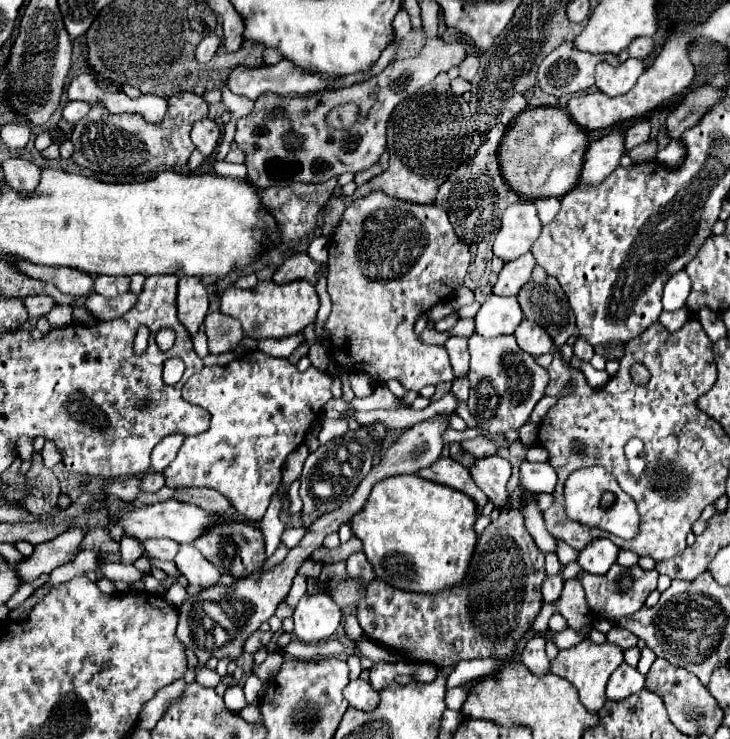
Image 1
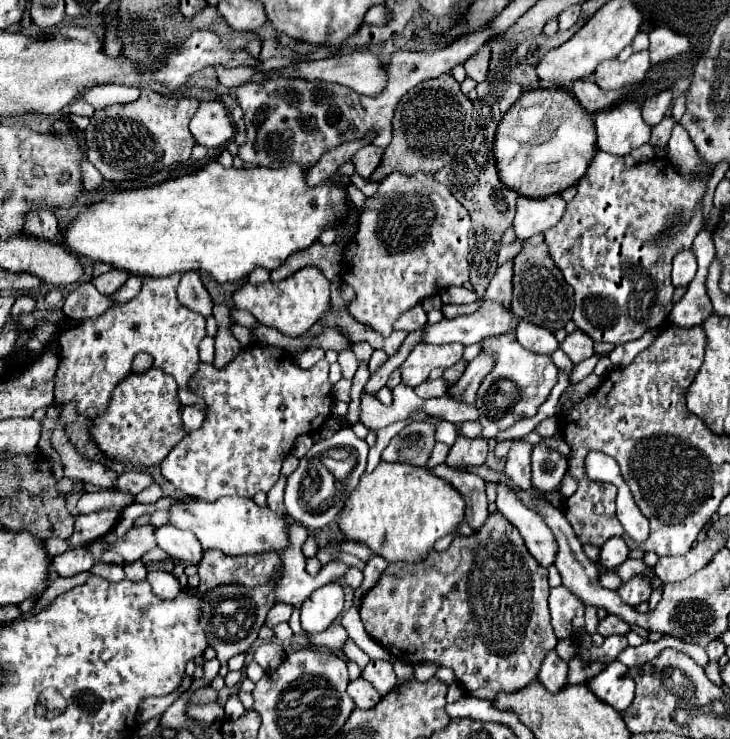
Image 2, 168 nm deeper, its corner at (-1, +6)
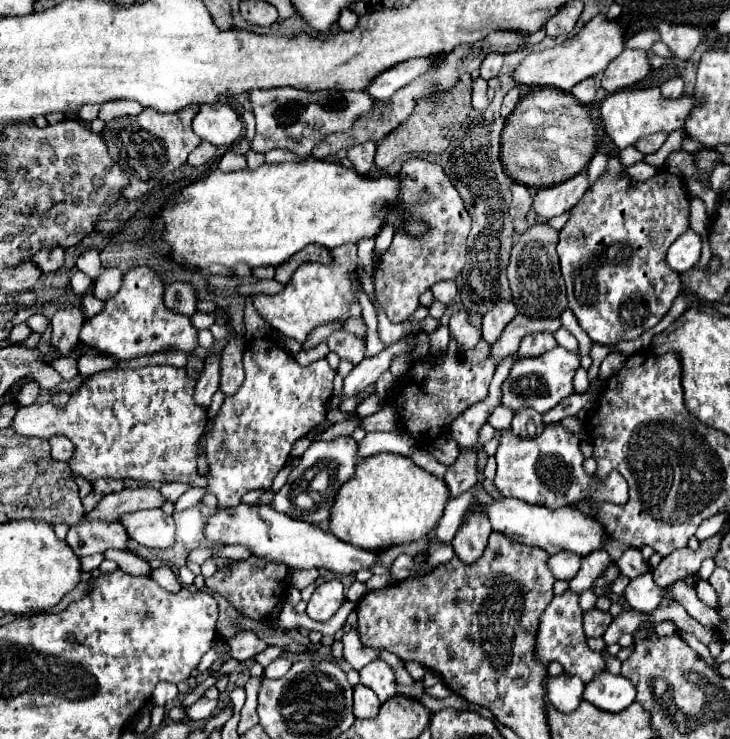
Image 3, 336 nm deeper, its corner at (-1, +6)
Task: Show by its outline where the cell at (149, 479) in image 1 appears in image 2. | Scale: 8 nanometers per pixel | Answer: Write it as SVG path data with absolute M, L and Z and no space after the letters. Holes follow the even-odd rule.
M128 471L128 473L122 473L118 479L116 479L116 489L118 493L132 493L132 495L138 495L142 489L150 487L152 485L152 477L146 475L146 473L138 473L138 471Z

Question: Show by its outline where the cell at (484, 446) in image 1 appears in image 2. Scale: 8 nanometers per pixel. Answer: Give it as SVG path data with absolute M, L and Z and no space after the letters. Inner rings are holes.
M460 435L446 457L446 465L450 465L452 469L466 471L472 465L484 465L486 453L488 453L486 439L466 439Z

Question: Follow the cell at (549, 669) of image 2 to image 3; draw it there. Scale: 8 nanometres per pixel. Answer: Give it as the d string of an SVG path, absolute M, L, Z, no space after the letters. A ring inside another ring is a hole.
M562 673L558 677L548 675L546 697L556 709L564 713L570 713L572 709L578 707L578 703L582 701L582 691L584 683L578 677L572 677L568 673Z

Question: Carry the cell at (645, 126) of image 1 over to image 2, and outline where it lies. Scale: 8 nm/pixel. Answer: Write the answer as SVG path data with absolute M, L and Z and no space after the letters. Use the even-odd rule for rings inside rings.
M670 89L648 97L644 101L644 107L642 107L644 121L648 121L648 125L658 125L660 119L668 113L670 105L672 105L672 91Z

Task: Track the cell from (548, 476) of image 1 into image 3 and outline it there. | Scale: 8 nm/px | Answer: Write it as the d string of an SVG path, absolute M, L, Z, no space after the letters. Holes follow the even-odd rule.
M558 423L546 425L540 437L536 439L516 439L510 431L502 431L502 441L496 451L496 477L494 483L504 497L516 497L526 503L538 503L550 509L558 509L580 499L588 503L594 501L612 501L624 505L628 501L628 485L618 471L612 471L606 481L594 481L592 475L586 475L582 469L580 439L584 435L570 435Z

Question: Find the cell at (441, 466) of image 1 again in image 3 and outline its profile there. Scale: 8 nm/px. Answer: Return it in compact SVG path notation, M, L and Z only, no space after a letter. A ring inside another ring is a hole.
M484 511L466 513L462 517L458 533L452 539L454 553L466 563L476 561L476 557L482 555L490 533L492 533L492 525Z

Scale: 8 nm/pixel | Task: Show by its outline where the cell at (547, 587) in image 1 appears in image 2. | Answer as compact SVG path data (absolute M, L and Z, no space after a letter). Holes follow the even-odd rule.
M562 585L550 589L548 603L558 639L570 639L578 631L584 631L584 603L572 595L570 589L564 589Z

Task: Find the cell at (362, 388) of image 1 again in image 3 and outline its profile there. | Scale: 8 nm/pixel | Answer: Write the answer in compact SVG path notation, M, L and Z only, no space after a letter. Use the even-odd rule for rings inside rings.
M496 407L496 409L492 409L492 413L488 415L488 423L490 423L496 431L508 429L508 427L510 427L510 421L512 421L512 411L506 409L506 407Z

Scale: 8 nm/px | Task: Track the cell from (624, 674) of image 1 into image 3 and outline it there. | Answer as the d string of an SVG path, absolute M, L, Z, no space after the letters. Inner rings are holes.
M602 671L592 681L584 683L584 699L602 711L618 713L626 709L634 697L636 689L632 687L632 681L608 671Z

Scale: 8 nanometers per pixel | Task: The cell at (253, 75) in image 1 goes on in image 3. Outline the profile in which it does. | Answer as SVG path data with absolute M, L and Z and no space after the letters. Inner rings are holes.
M426 57L426 59L408 59L408 61L402 61L402 63L386 69L386 71L382 71L380 75L376 75L370 81L370 85L368 85L368 95L372 95L378 101L384 101L384 99L392 97L394 91L398 91L404 85L412 83L430 65L434 65L438 61L440 61L440 57Z

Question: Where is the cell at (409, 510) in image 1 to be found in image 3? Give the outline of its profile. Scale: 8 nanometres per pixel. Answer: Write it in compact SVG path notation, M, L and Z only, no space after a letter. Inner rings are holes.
M394 453L372 455L360 463L356 477L340 487L332 505L330 531L350 545L372 551L412 543L436 527L448 499L450 493L444 481L418 467L410 457Z

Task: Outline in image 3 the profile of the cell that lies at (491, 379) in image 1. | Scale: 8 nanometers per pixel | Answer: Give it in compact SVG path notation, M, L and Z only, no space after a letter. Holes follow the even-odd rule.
M554 347L540 357L516 357L506 381L502 383L500 405L508 407L512 413L518 413L520 409L536 409L538 413L546 413L574 391L572 377L576 367L580 367L580 357L562 347Z

